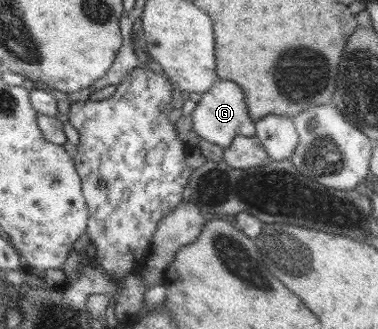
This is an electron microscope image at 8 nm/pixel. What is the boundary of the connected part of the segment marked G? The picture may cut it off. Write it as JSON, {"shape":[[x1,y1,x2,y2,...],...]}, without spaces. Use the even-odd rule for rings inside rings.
{"shape":[[216,80,214,84,201,95,194,112,191,114,194,130,208,142,218,146,227,147,235,139,242,135,251,137,255,135,255,121,250,118,245,103,243,90,228,80]]}

